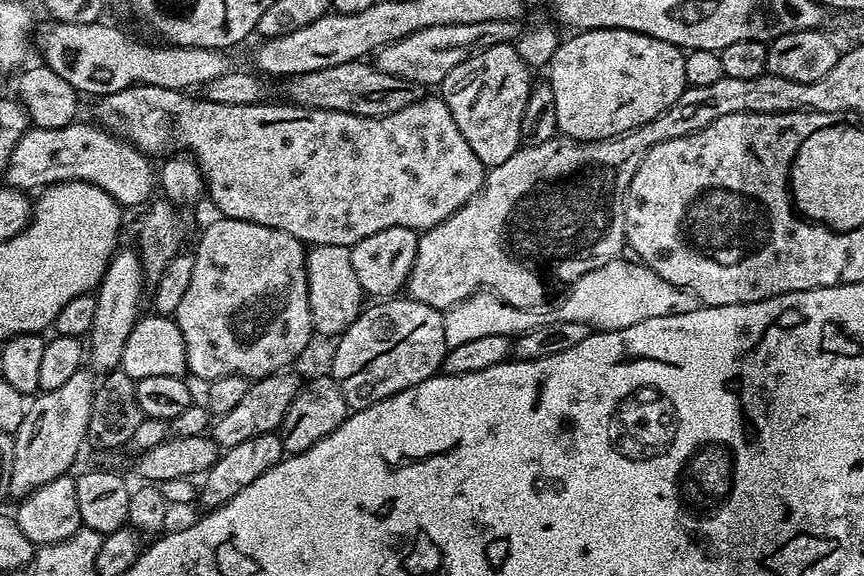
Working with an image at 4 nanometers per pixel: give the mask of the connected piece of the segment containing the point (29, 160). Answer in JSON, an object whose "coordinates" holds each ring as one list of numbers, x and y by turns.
{"coordinates":[[73,122,61,129,32,126,22,134,22,138,18,138,18,146,14,146,10,154,2,180,7,187,27,193,31,193,32,188,43,190,51,184,81,180,106,190,106,194,113,196,121,206,128,206,146,203,152,196,152,188,154,192,157,187,158,176,151,162,140,149,95,122]]}

